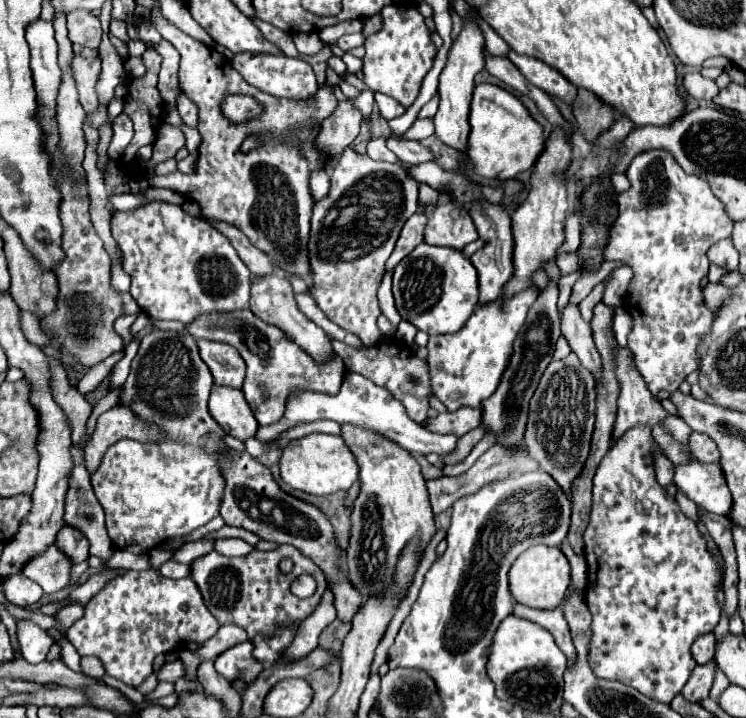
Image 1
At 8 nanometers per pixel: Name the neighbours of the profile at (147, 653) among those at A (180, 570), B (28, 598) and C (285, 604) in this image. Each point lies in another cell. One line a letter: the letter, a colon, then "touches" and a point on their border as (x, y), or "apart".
A: touches (172, 577)
B: apart
C: touches (203, 601)

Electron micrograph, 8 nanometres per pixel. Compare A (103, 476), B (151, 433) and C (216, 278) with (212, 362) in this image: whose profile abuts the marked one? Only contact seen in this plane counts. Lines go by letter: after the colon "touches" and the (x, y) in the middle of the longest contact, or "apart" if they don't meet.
A: touches (204, 362)
B: apart
C: apart

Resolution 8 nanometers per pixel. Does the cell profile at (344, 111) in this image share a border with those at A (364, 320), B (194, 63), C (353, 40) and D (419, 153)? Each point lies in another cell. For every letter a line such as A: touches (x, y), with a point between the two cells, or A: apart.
A: touches (340, 153)
B: touches (331, 113)
C: apart
D: apart

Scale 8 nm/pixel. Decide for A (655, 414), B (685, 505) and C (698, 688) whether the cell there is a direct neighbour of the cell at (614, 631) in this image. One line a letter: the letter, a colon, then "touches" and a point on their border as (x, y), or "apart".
A: touches (632, 427)
B: touches (683, 512)
C: touches (687, 679)

